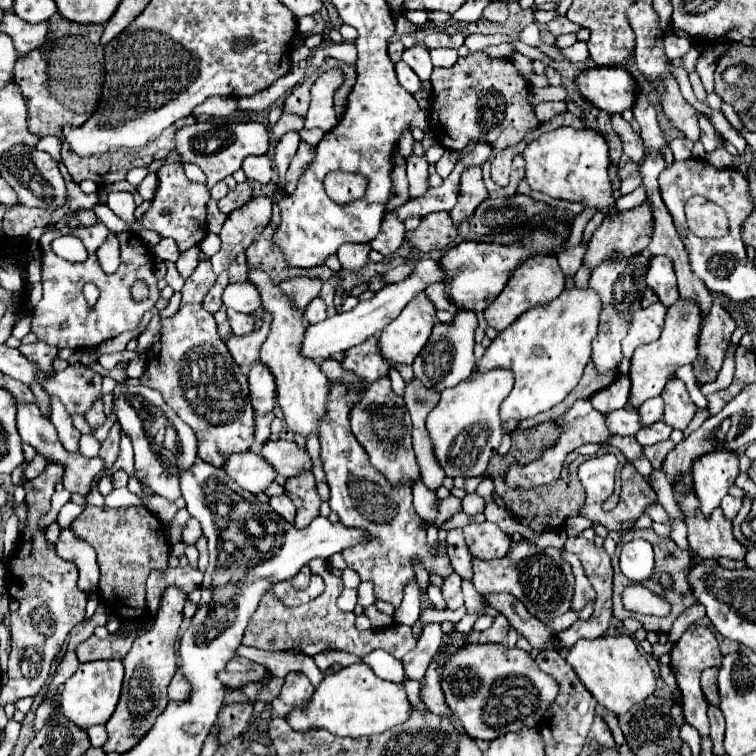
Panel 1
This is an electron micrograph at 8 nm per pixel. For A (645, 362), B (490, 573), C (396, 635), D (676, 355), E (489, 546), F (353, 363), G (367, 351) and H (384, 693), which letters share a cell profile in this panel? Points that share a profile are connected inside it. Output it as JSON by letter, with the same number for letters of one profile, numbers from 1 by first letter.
{"A":1,"B":2,"C":3,"D":1,"E":4,"F":5,"G":5,"H":6}

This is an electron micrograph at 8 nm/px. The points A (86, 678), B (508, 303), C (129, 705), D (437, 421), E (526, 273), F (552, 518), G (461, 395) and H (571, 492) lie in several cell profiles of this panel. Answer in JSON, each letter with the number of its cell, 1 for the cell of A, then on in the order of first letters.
{"A":1,"B":2,"C":3,"D":4,"E":2,"F":5,"G":4,"H":5}

